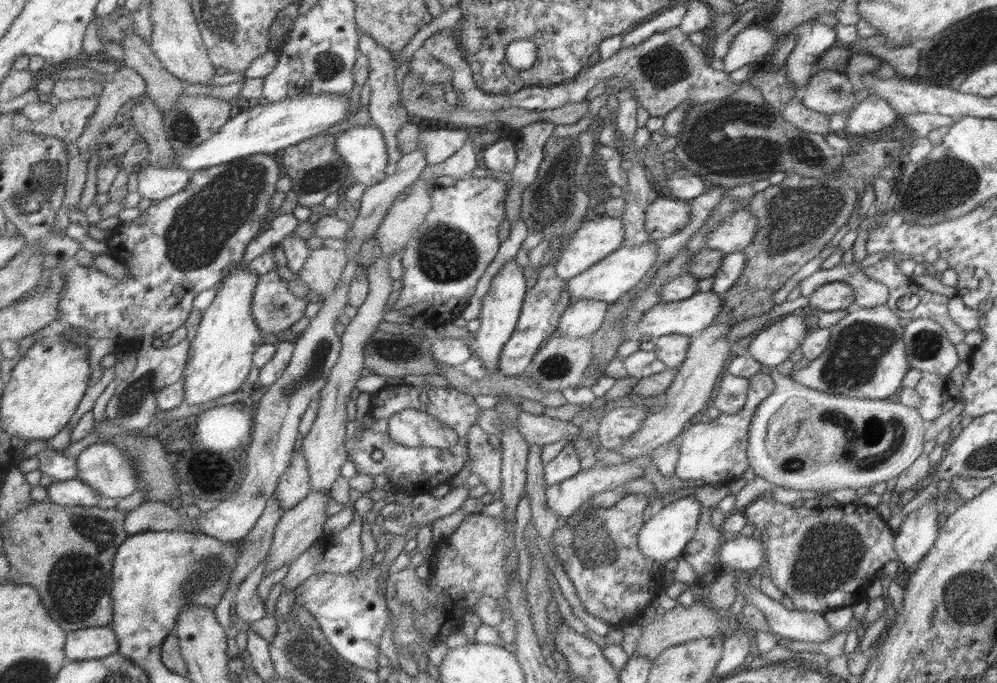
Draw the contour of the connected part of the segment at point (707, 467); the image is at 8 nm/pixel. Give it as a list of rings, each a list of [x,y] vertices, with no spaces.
[[[757,372],[748,379],[747,397],[743,409],[735,414],[719,414],[717,418],[703,423],[695,419],[688,425],[687,430],[679,435],[679,456],[675,466],[675,477],[680,481],[701,480],[707,484],[731,482],[741,478],[749,468],[747,463],[747,433],[749,423],[763,398],[767,398],[774,390],[773,380],[767,374]]]

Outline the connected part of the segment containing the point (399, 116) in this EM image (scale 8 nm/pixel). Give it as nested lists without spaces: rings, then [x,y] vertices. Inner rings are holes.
[[[362,32],[358,40],[358,52],[363,56],[367,56],[369,63],[368,79],[365,82],[364,103],[369,111],[370,125],[375,126],[383,135],[388,156],[385,174],[391,175],[396,171],[398,158],[402,155],[398,147],[397,132],[401,131],[403,125],[410,122],[411,116],[400,103],[400,87],[395,79],[394,55],[377,44],[367,34],[362,34]]]

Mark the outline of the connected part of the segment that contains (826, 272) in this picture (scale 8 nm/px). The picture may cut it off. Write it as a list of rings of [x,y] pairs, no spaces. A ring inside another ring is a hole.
[[[839,262],[827,269],[819,268],[811,276],[800,280],[797,285],[800,288],[800,296],[808,298],[819,286],[835,281],[848,284],[854,290],[853,308],[885,309],[888,288],[876,280],[871,280],[864,273],[864,268],[857,267],[855,262]]]

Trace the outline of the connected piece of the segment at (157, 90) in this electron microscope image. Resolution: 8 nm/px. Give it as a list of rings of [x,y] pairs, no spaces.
[[[128,30],[120,44],[125,57],[124,64],[146,80],[146,95],[155,101],[165,115],[182,93],[182,82],[167,72],[167,67],[159,60],[151,43],[147,43],[132,30]]]

